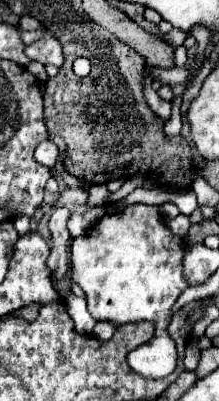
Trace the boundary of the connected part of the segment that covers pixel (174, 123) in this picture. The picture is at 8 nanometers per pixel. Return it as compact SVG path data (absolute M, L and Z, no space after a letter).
M182 95L174 97L174 101L172 101L172 117L170 117L170 119L166 121L166 125L164 125L164 133L166 133L166 137L174 137L174 135L180 135L180 129L182 129L180 101L182 101Z

